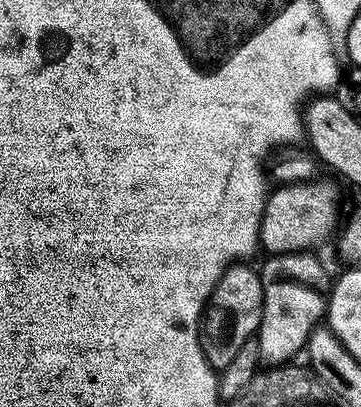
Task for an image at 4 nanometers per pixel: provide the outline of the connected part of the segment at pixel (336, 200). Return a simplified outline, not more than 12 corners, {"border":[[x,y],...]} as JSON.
{"border":[[329,181],[285,183],[261,216],[266,254],[316,250],[339,229]]}

